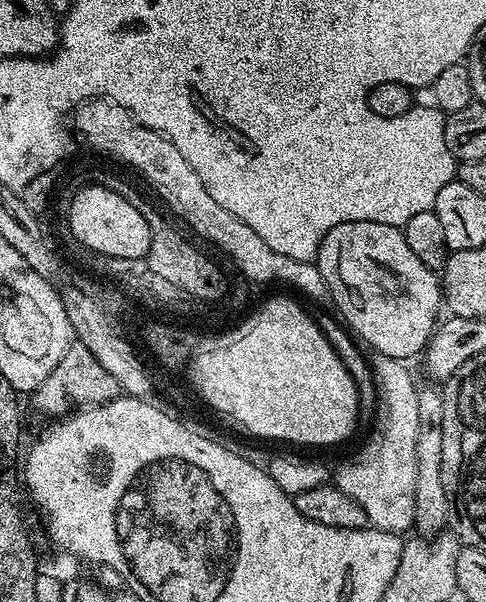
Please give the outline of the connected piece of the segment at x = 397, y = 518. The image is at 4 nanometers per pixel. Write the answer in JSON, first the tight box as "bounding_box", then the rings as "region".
{"bounding_box":[334,351,420,533],"region":[[[372,351],[369,356],[372,383],[376,386],[376,420],[368,440],[349,459],[334,467],[334,485],[362,505],[371,526],[404,533],[416,522],[414,493],[418,481],[420,396],[417,388],[413,388],[405,360],[383,355],[381,351]]]}

